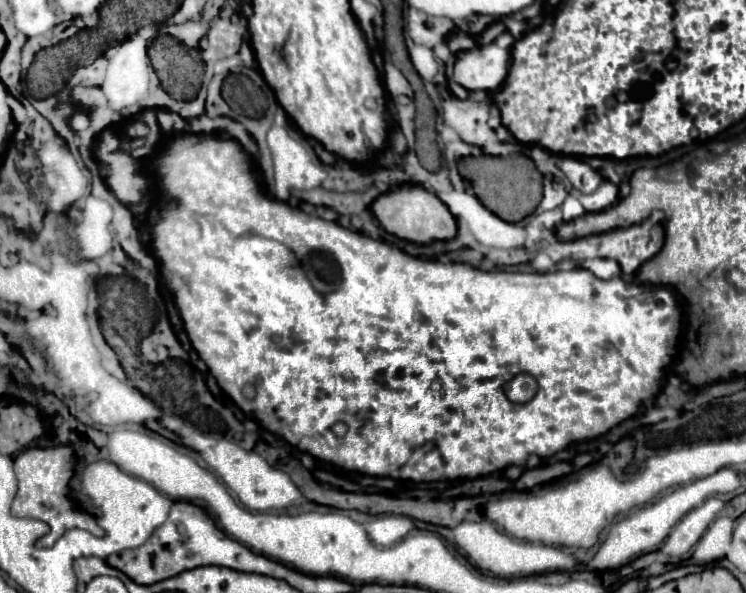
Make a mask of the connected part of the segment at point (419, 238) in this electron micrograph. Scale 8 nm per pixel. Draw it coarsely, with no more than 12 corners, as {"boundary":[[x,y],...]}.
{"boundary":[[404,185],[372,213],[416,245],[450,241],[456,219],[432,191]]}

